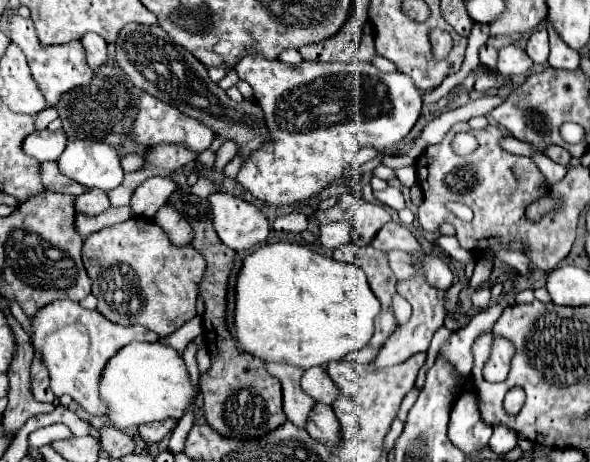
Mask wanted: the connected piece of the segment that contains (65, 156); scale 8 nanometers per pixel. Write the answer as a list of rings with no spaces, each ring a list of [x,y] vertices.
[[[73,140],[57,160],[61,172],[71,180],[99,190],[113,190],[123,182],[117,150],[105,142]]]

